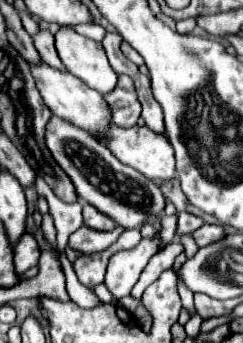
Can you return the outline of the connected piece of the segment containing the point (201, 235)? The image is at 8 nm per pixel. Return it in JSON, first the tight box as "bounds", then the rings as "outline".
{"bounds":[193,225,225,247],"outline":[[[203,225],[201,229],[197,229],[193,233],[193,239],[195,239],[195,243],[199,247],[205,247],[205,245],[209,245],[213,241],[221,241],[223,235],[225,235],[223,227],[219,227],[219,225]]]}

